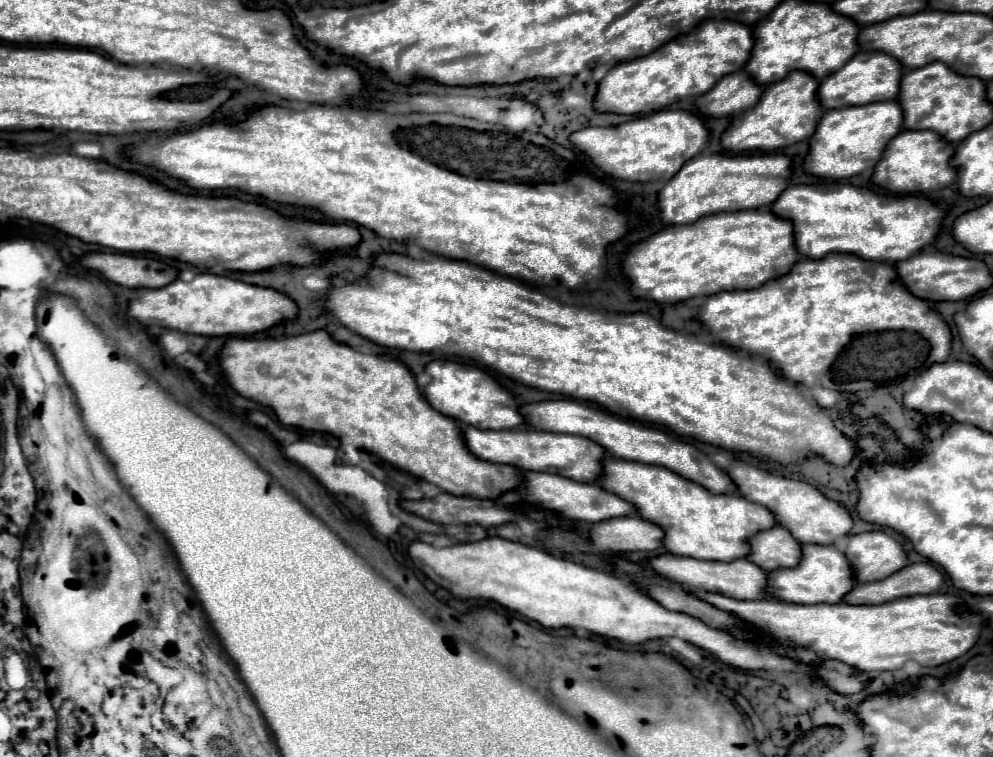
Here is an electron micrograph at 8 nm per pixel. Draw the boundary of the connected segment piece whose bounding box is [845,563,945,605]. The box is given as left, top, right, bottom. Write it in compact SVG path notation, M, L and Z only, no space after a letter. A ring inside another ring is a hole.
M911 563L891 577L867 585L857 585L847 597L845 603L851 605L879 605L895 601L901 597L911 597L919 593L935 593L943 587L945 577L931 563Z

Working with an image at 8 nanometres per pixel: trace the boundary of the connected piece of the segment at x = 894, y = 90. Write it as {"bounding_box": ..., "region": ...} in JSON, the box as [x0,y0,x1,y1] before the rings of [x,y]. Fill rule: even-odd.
{"bounding_box":[817,51,903,109],"region":[[[859,51],[843,69],[821,81],[817,99],[825,109],[837,109],[843,105],[865,105],[867,101],[887,101],[899,95],[899,81],[903,79],[903,65],[899,59],[883,51]]]}

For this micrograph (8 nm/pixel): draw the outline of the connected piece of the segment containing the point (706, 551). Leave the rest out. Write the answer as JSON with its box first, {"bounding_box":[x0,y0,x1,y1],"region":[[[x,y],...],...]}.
{"bounding_box":[597,459,779,563],"region":[[[605,459],[603,469],[605,475],[597,483],[633,503],[641,517],[663,527],[665,549],[679,557],[731,563],[751,553],[753,535],[779,525],[775,515],[763,505],[755,505],[737,493],[713,495],[701,485],[695,485],[693,481],[687,481],[685,477],[679,477],[677,473],[671,473],[669,469],[657,465]]]}

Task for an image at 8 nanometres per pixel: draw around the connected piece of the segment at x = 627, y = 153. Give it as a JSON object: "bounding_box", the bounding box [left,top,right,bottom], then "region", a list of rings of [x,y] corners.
{"bounding_box":[571,109,711,181],"region":[[[663,109],[617,127],[589,127],[571,135],[571,143],[585,151],[595,165],[627,181],[671,181],[679,169],[709,145],[711,133],[699,115],[683,109]]]}

